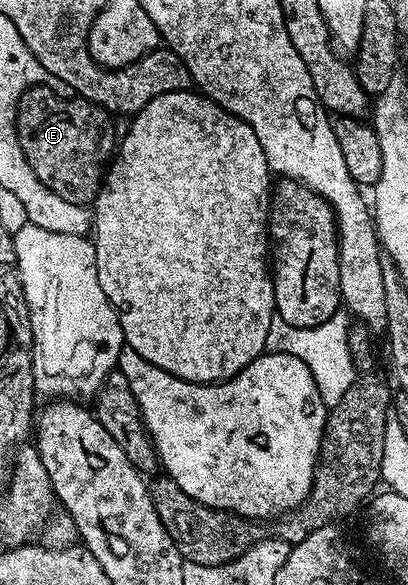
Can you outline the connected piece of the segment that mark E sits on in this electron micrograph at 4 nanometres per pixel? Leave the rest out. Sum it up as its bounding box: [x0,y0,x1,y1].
[16,83,118,206]

